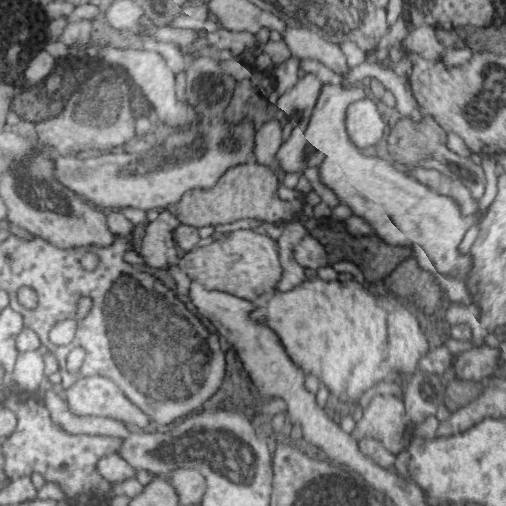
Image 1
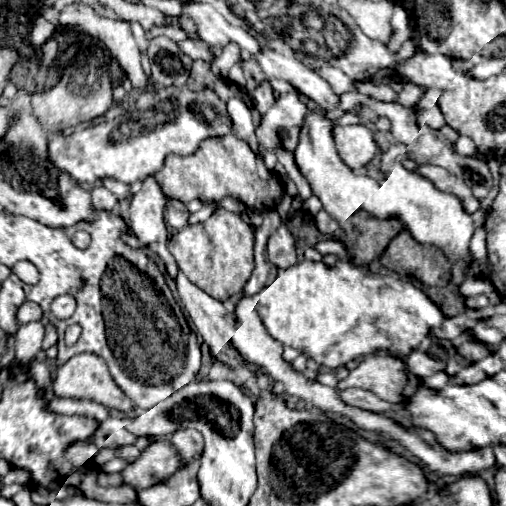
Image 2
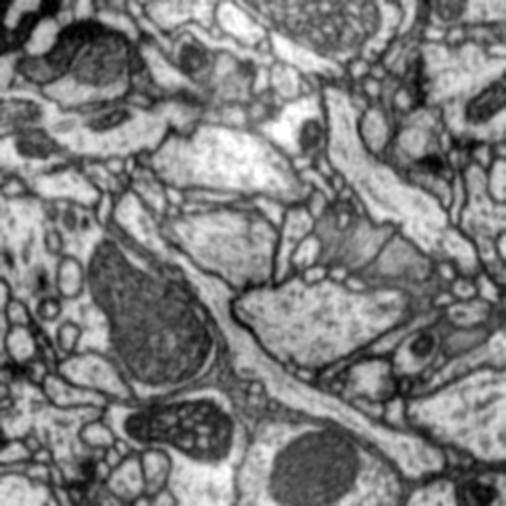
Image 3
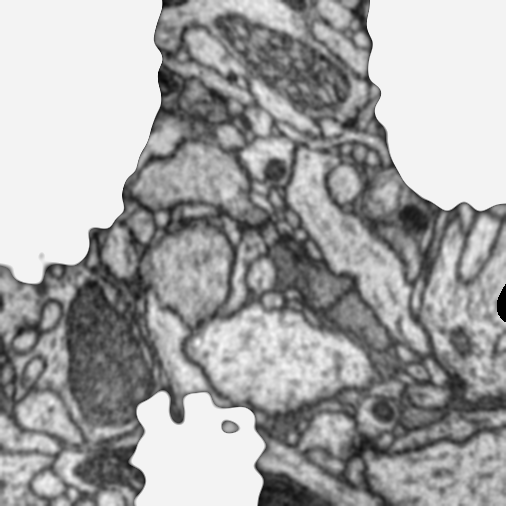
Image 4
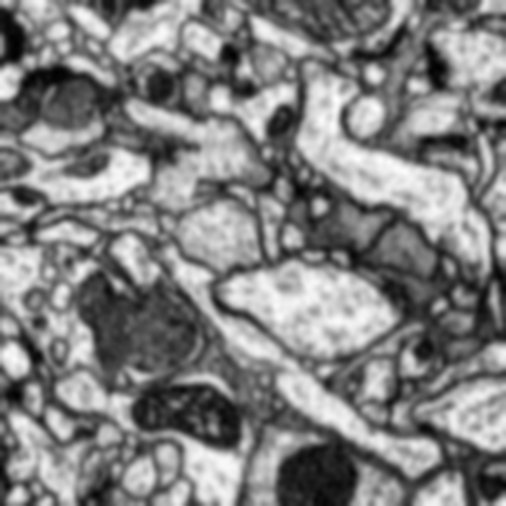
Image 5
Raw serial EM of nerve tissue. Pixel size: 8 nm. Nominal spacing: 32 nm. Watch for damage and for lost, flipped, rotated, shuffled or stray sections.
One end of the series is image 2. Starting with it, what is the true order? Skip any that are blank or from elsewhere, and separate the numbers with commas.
2, 1, 4, 3, 5

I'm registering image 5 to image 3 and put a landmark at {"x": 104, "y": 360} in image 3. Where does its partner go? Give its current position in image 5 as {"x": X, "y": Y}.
{"x": 93, "y": 378}

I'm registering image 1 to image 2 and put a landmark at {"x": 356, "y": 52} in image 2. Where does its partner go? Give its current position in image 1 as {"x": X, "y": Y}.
{"x": 366, "y": 22}

